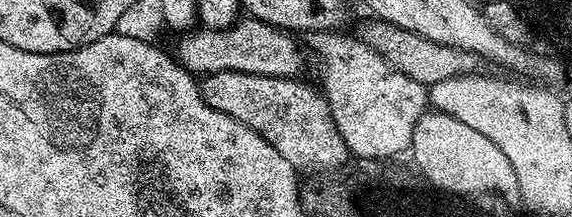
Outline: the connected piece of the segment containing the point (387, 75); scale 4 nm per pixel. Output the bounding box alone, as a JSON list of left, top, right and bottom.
[304,31,428,159]

